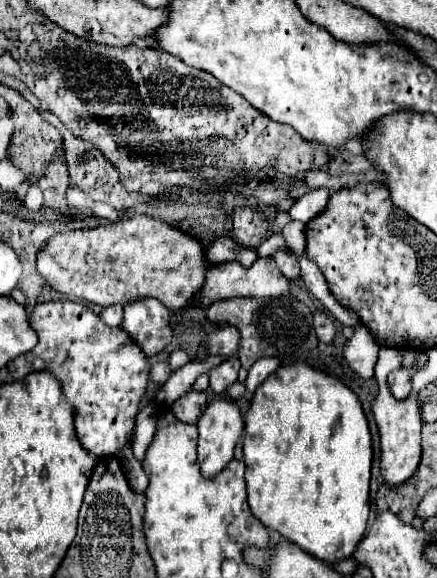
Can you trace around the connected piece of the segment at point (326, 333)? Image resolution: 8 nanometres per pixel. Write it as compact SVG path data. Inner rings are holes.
M317 312L313 318L315 318L315 332L317 332L317 338L319 338L323 344L331 344L331 342L333 342L333 336L335 336L333 320L331 320L329 316L325 316L323 312Z

